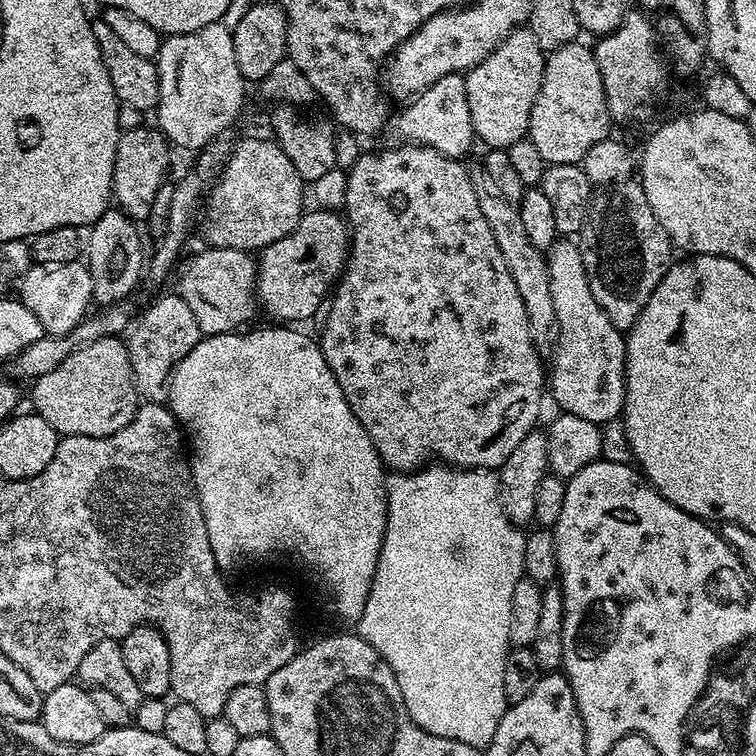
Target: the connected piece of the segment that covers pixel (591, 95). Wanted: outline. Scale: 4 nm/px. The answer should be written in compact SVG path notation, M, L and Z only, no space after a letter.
M573 42L547 53L542 86L530 110L527 139L538 146L545 165L579 164L594 142L609 139L608 103L598 70L595 51L581 42Z

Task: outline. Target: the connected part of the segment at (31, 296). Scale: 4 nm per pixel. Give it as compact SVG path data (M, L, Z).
M32 262L29 268L18 276L20 292L18 299L42 322L42 330L50 336L69 336L89 315L93 307L92 279L87 263L74 262Z

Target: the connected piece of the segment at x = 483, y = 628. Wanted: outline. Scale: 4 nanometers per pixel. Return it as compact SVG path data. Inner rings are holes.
M432 462L422 468L417 468L415 472L397 472L387 477L388 485L388 513L386 514L386 534L382 542L382 550L378 554L378 566L376 573L372 579L370 586L370 594L366 598L366 610L362 610L358 621L358 635L370 646L374 646L374 650L378 650L378 654L388 663L390 670L394 670L394 678L398 678L398 690L402 690L402 702L406 702L406 710L410 714L412 721L418 726L422 726L422 730L426 730L430 734L438 734L438 738L450 738L454 742L466 742L466 746L474 746L478 749L487 748L489 742L494 738L494 730L498 730L498 722L502 722L504 712L508 709L509 703L506 698L506 690L502 686L502 666L508 657L510 636L510 622L512 621L512 599L514 598L514 586L524 576L524 538L525 533L521 531L517 525L512 524L506 518L506 514L500 505L500 482L495 471L486 468L457 468L449 466L443 462Z

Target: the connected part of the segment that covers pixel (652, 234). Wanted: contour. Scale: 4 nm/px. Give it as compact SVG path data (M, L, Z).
M635 179L622 180L601 192L604 193L601 196L599 193L591 201L588 218L584 221L582 229L584 240L582 239L583 247L580 249L582 266L586 266L586 278L590 282L590 290L598 306L602 306L606 318L610 318L610 322L616 328L627 330L634 326L650 294L654 294L658 282L673 263L674 245L666 230L662 230L662 222L654 218L654 210L650 210L650 202L646 202L644 188Z

